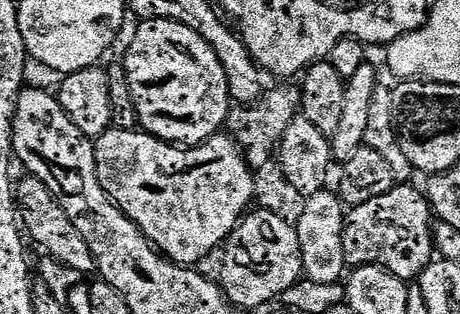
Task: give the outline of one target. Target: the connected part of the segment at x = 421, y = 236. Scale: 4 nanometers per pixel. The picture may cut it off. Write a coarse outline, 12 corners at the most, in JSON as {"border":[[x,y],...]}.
{"border":[[415,190],[381,196],[350,231],[355,264],[410,283],[436,256],[433,211]]}

